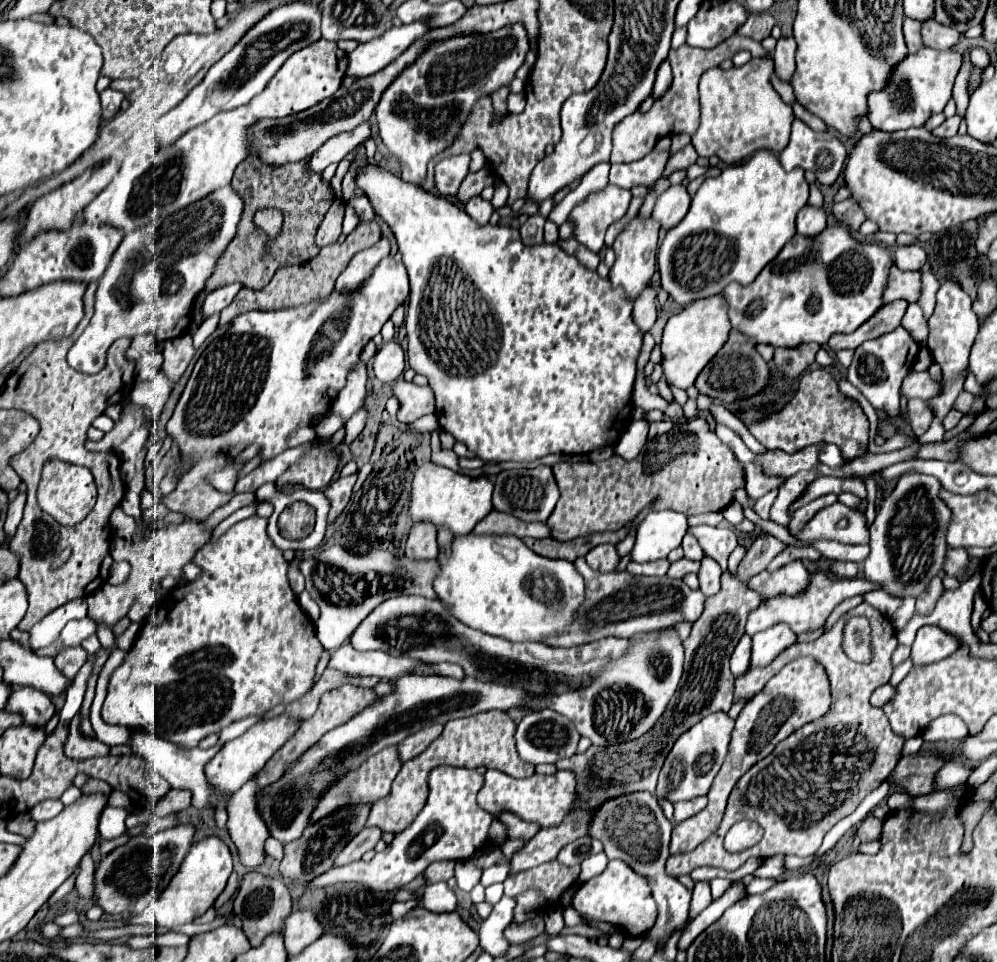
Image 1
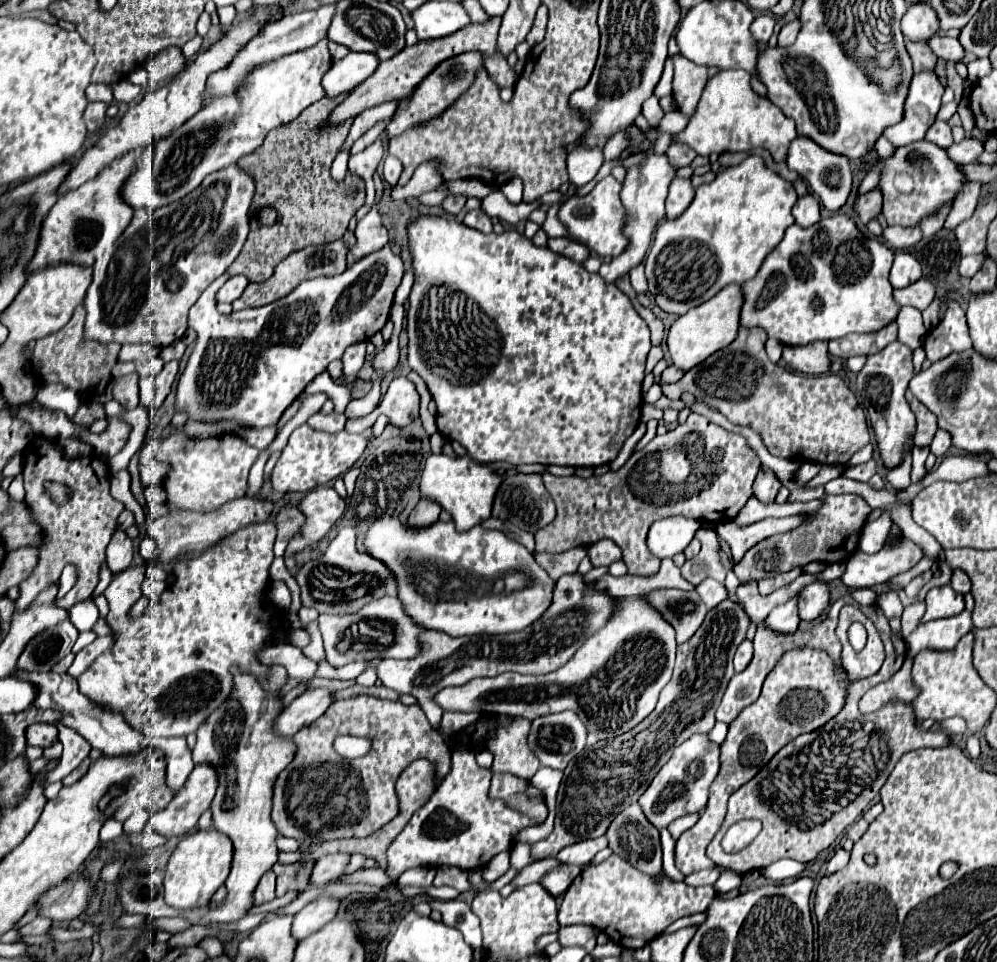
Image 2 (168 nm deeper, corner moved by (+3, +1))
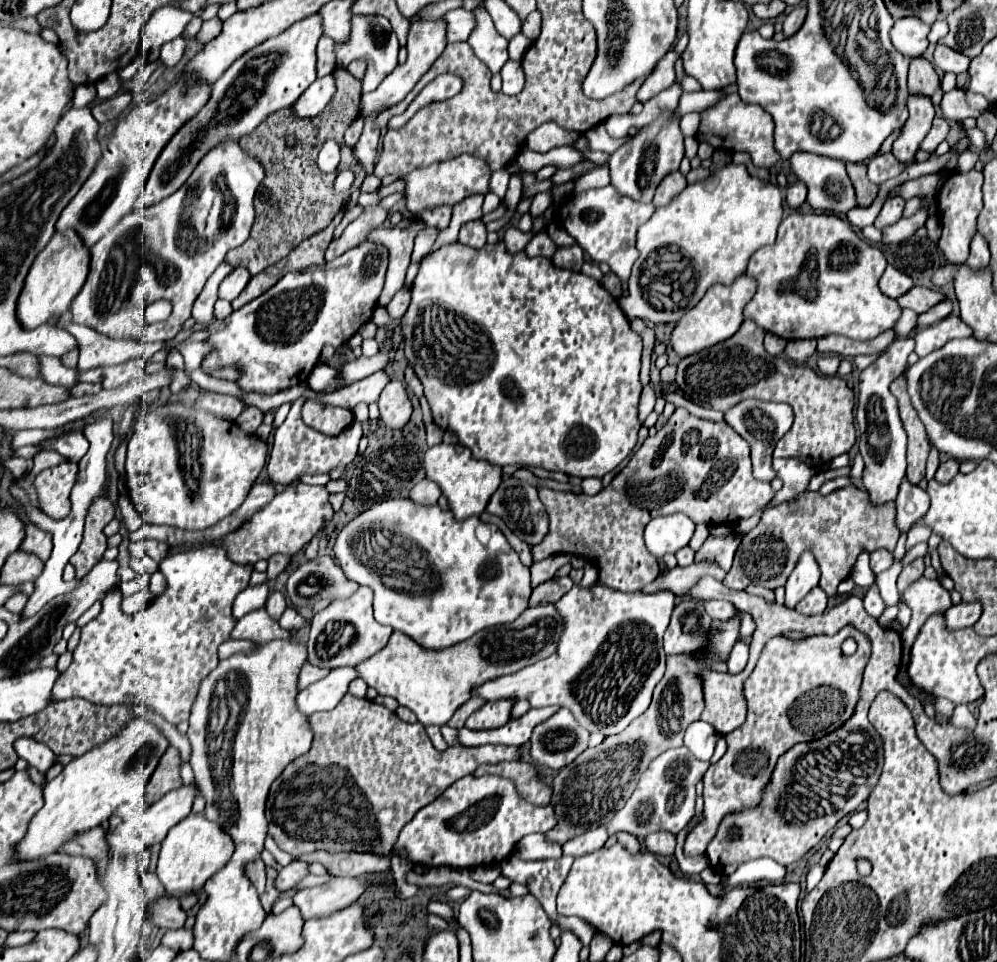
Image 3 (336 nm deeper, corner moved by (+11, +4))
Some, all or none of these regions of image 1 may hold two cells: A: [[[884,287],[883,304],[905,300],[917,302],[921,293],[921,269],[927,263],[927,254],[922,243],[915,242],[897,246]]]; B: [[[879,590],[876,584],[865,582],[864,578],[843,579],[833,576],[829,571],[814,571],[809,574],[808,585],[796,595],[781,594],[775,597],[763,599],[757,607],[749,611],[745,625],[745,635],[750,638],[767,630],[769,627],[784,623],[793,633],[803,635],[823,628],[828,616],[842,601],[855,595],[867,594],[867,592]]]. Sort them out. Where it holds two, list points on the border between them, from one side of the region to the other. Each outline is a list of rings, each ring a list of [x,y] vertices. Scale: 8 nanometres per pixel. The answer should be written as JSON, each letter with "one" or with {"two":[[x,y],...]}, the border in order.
{"A":{"two":[[894,260],[902,270],[920,270]]},"B":"one"}

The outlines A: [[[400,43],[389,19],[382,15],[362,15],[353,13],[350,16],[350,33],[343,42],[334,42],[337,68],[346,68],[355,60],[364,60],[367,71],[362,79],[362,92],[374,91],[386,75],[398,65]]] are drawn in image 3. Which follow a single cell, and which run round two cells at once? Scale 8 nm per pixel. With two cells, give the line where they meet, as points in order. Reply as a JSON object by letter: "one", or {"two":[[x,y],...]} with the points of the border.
{"A":"one"}

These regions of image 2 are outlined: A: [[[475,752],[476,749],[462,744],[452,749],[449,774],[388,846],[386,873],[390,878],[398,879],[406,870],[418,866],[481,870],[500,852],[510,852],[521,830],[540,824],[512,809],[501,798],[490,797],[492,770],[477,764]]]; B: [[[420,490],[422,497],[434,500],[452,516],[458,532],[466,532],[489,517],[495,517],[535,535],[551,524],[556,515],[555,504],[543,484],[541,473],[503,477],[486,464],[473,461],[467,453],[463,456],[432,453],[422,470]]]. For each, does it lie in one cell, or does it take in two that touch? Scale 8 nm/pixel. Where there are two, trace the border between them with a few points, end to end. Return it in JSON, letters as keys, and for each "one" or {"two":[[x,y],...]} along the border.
{"A":"one","B":{"two":[[503,477],[493,498],[491,506],[492,516]]}}

